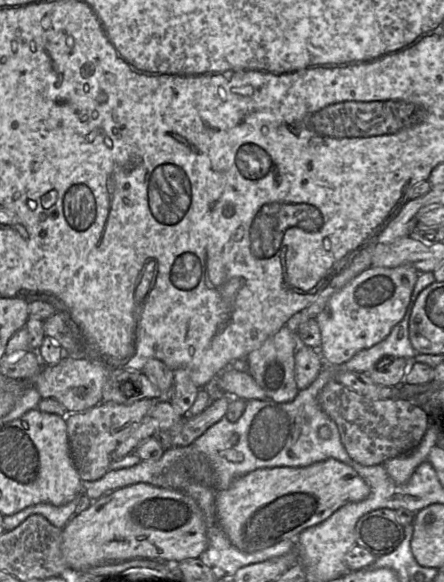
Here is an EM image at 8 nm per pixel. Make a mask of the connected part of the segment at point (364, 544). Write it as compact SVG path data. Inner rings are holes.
M387 508L377 509L359 518L355 526L355 543L376 557L394 551L404 538L404 528L398 522L395 511Z

